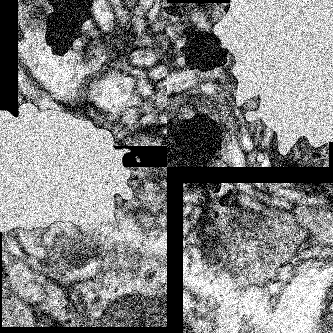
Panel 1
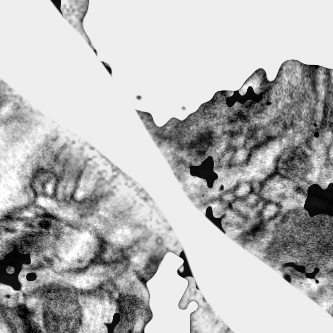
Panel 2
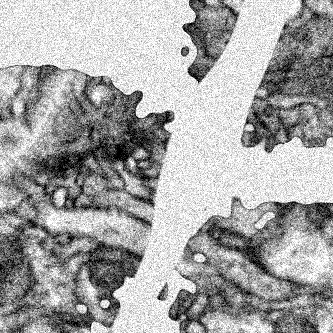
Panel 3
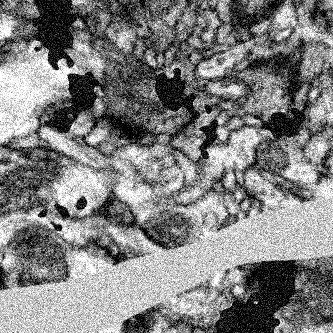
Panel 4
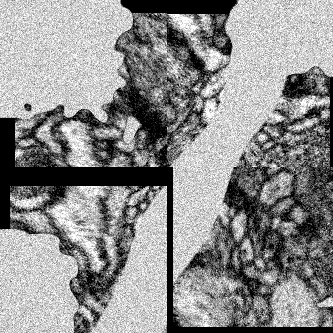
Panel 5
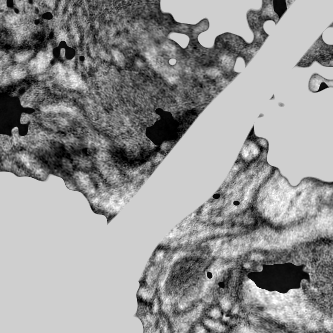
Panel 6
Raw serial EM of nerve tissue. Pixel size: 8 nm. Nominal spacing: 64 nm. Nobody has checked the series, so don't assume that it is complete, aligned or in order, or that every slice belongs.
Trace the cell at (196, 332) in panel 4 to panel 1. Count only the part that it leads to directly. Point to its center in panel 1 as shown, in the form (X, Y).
(28, 239)

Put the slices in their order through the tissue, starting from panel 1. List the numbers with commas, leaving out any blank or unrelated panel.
1, 3, 5, 6, 2, 4

